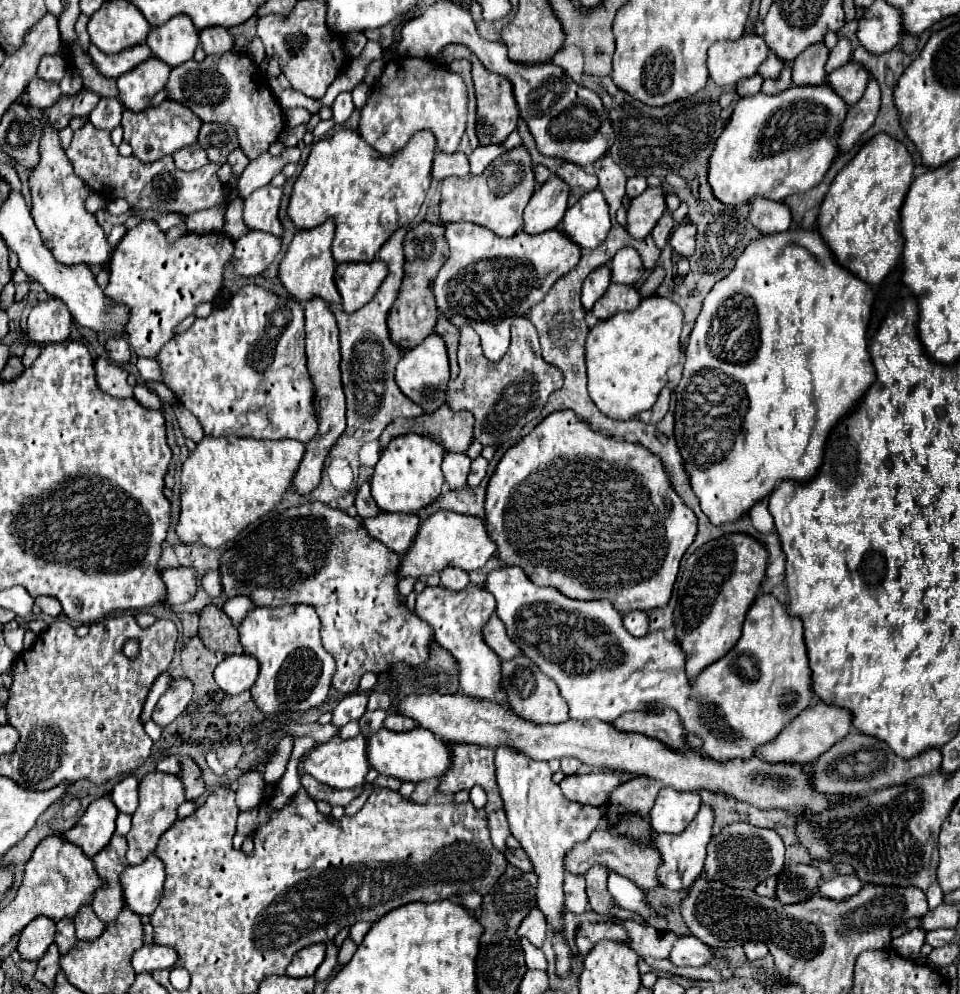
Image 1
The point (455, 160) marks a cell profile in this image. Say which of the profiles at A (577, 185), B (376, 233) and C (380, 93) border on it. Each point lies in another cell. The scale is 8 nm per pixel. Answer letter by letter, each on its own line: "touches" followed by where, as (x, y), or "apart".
A: apart
B: touches (432, 164)
C: touches (446, 152)

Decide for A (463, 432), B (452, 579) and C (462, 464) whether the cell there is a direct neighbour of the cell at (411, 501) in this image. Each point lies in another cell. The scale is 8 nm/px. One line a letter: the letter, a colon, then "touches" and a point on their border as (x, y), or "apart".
A: touches (417, 434)
B: apart
C: touches (442, 472)

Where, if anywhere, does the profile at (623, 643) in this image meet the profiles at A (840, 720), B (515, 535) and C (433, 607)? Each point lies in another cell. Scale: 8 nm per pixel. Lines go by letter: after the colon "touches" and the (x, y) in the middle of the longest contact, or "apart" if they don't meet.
A: touches (783, 728)
B: touches (562, 592)
C: touches (492, 597)

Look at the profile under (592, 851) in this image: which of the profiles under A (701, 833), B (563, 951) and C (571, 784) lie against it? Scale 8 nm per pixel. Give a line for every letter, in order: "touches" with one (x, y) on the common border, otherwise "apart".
A: touches (658, 864)
B: touches (574, 846)
C: apart

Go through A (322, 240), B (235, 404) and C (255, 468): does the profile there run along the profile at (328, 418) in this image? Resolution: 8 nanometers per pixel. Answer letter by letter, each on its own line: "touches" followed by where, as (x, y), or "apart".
A: touches (319, 298)
B: touches (309, 376)
C: touches (299, 465)

